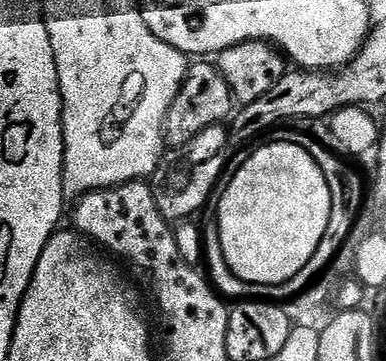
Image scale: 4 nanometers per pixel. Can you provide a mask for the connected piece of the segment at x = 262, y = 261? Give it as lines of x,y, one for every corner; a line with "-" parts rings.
269,143
266,147
261,147
237,172
233,175
233,180
229,184
224,184
217,205
217,224
219,225
219,237
221,238
221,252
227,261
227,265
245,283
261,283
264,287
276,287
278,283
291,281
315,257
315,249
319,249
319,241
323,241
323,233
327,233
327,221
331,217
331,189
329,188
328,174
316,161
314,152
308,151
305,147
300,147
297,143

